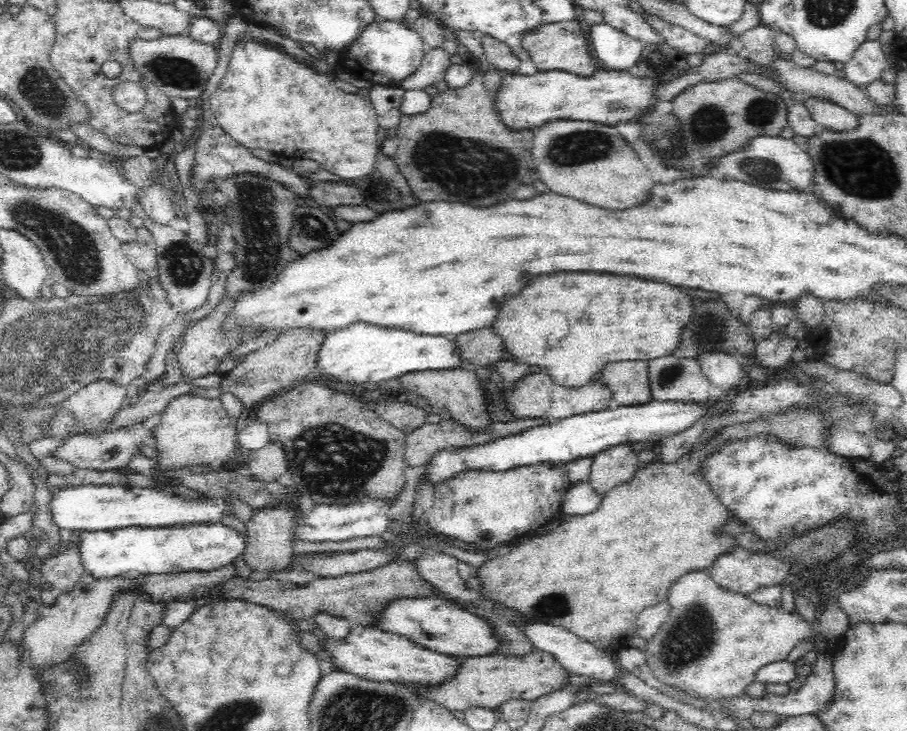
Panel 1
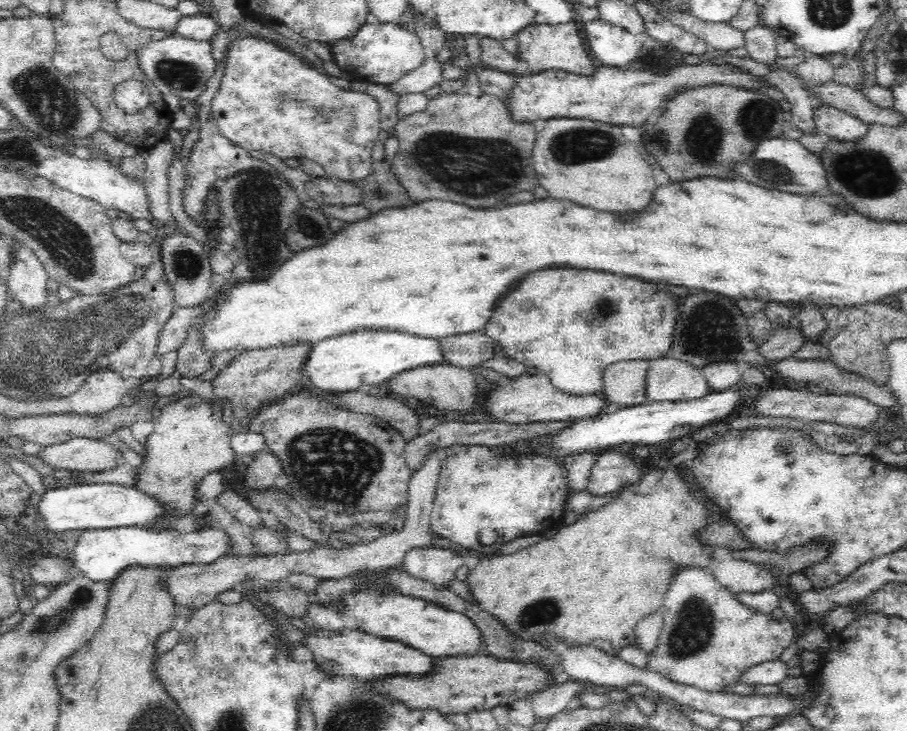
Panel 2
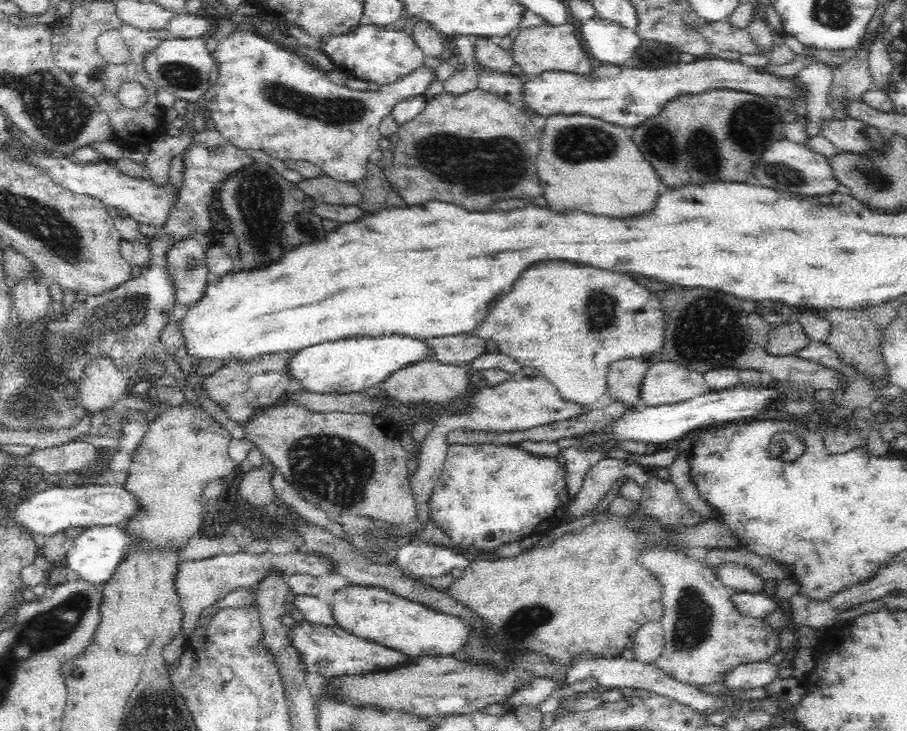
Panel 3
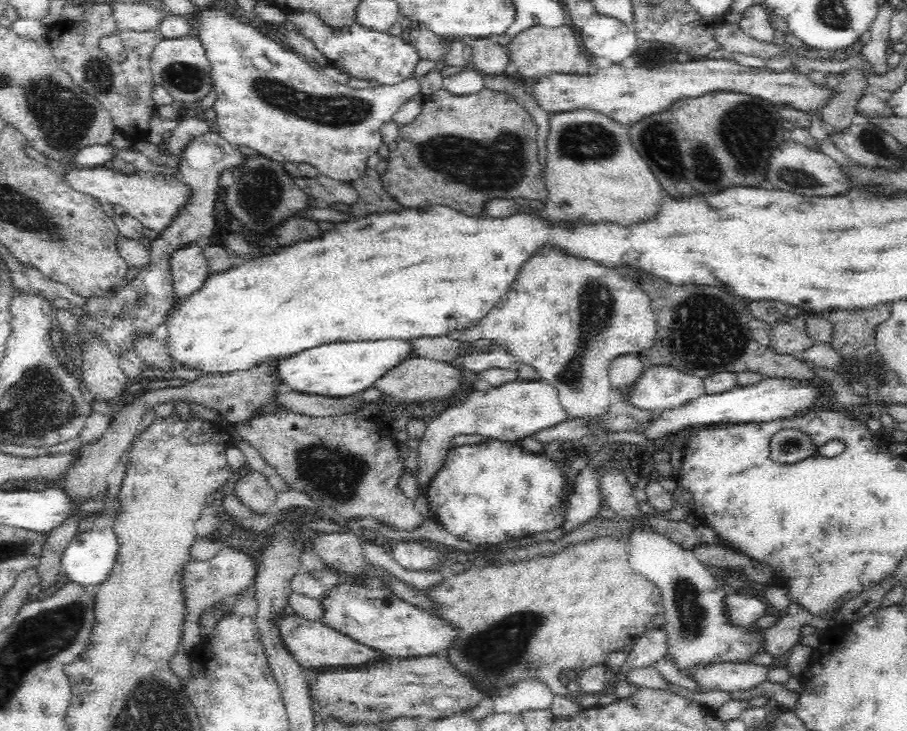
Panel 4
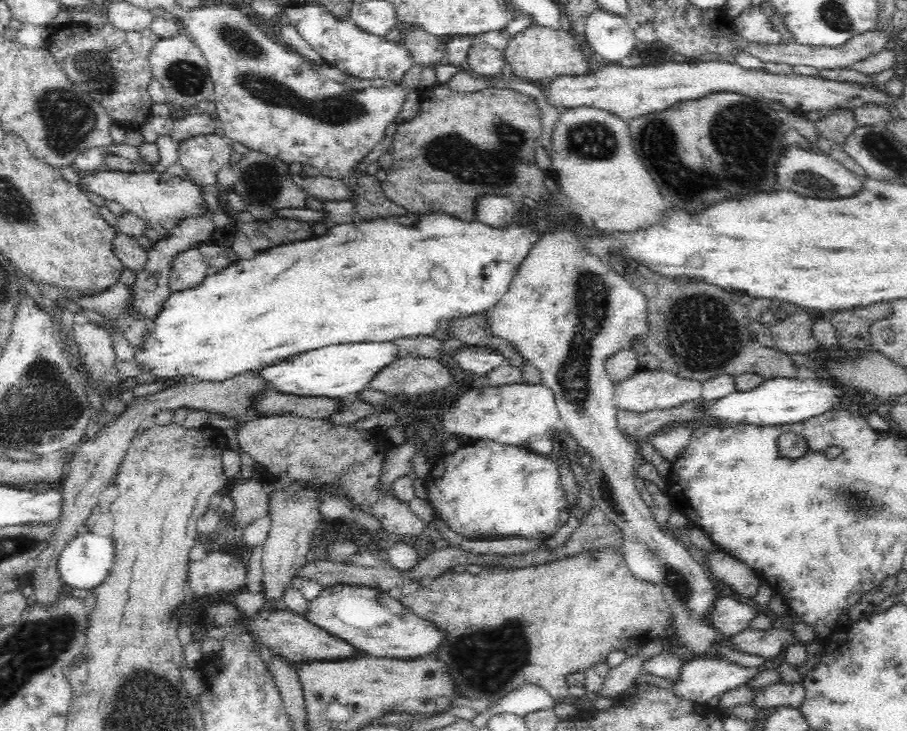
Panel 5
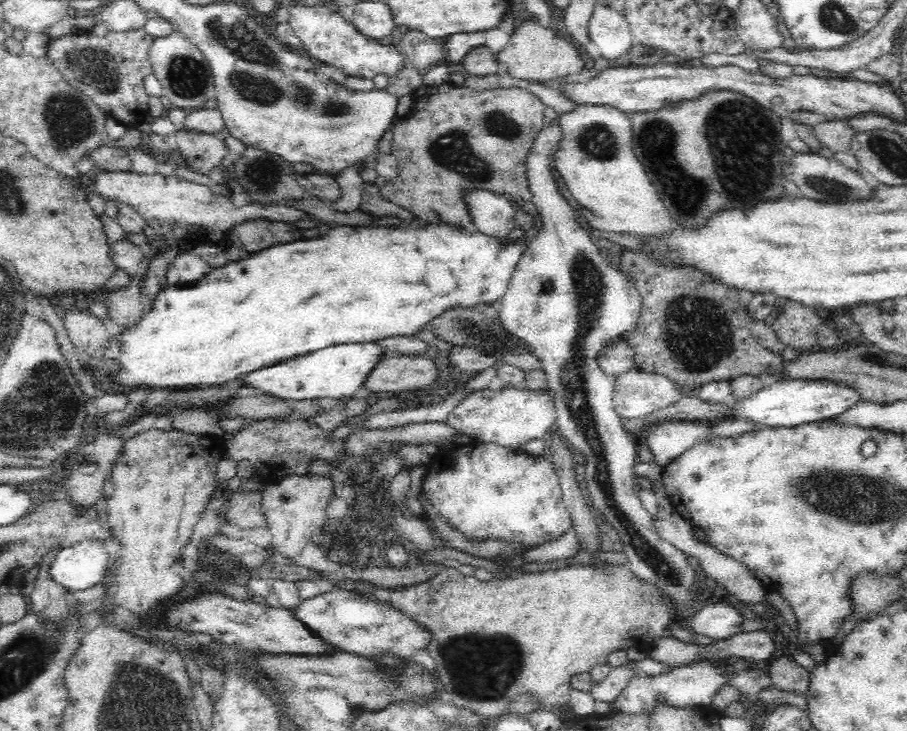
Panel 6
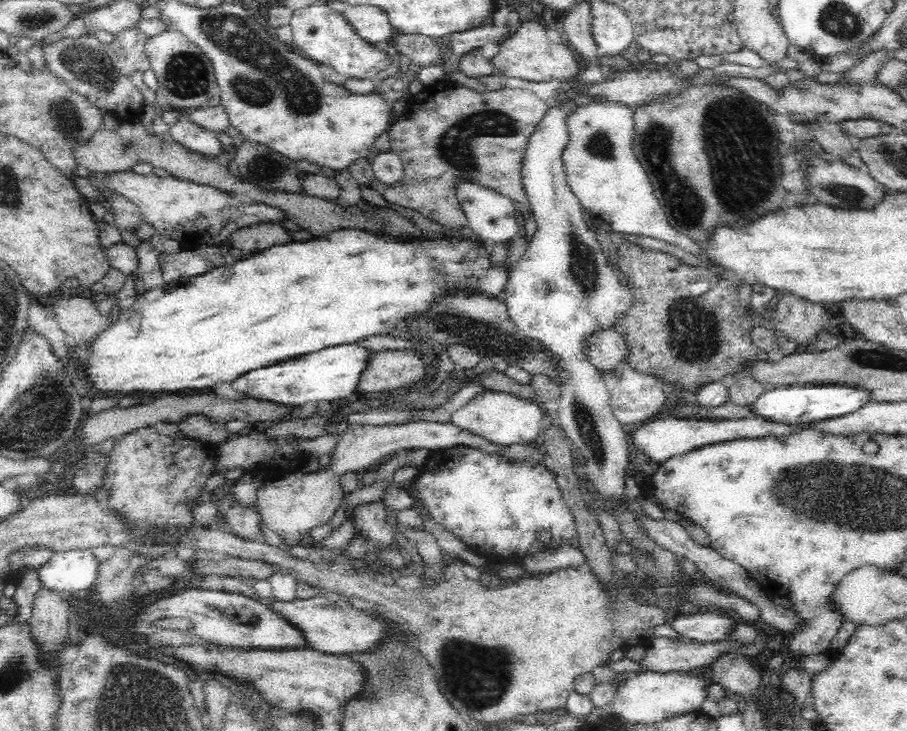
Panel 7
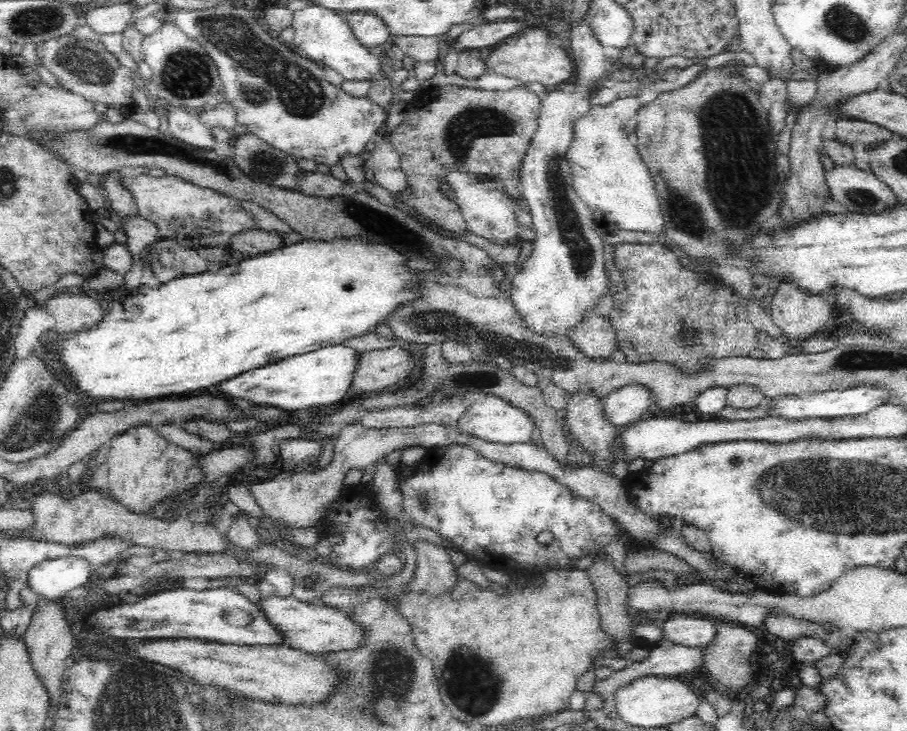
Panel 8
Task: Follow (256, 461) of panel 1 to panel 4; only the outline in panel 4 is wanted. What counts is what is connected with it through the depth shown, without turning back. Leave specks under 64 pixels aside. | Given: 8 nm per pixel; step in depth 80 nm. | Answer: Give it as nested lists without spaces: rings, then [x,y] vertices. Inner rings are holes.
[[[251,470],[236,482],[234,493],[254,512],[265,513],[270,506],[275,506],[277,492],[271,487],[266,476]]]

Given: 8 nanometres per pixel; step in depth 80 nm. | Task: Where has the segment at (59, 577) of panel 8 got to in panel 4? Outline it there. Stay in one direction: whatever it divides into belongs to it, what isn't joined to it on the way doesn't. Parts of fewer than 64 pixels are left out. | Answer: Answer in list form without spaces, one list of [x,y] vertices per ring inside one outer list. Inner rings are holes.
[[[113,526],[92,528],[70,541],[62,556],[61,568],[69,580],[80,585],[100,585],[112,571],[119,548]]]

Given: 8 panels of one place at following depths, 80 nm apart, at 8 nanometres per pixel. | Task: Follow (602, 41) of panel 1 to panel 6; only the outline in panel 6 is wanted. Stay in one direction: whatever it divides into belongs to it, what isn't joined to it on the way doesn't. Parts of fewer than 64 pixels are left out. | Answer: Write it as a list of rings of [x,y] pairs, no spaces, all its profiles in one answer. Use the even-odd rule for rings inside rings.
[[[599,1],[588,23],[588,36],[597,47],[599,53],[608,60],[620,58],[624,53],[628,53],[634,45],[634,39],[628,24],[621,10],[608,8]]]

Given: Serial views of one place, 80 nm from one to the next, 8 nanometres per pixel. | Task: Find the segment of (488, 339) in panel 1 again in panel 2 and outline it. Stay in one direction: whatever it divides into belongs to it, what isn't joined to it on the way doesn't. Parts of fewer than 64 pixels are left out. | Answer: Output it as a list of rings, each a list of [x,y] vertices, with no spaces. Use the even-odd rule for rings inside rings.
[[[484,329],[468,334],[440,338],[447,364],[472,369],[494,357],[497,342]]]

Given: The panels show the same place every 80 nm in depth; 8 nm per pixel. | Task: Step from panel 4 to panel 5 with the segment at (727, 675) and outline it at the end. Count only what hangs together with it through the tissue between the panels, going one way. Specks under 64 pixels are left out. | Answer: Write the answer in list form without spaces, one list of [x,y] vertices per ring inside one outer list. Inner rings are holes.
[[[699,658],[688,660],[682,668],[680,682],[672,682],[671,689],[697,703],[706,703],[728,690],[748,685],[760,673],[760,668],[744,668],[724,659]]]

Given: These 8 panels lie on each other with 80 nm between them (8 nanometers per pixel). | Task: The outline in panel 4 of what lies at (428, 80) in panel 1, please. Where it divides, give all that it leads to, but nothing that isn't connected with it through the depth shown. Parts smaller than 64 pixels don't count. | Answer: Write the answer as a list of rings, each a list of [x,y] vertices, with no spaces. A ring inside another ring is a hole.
[[[212,9],[196,12],[191,16],[192,21],[194,21],[194,27],[197,28],[196,36],[198,36],[199,40],[203,43],[207,58],[209,59],[208,61],[210,61],[210,65],[212,65],[212,85],[214,86],[217,98],[211,107],[214,108],[214,112],[216,112],[215,124],[217,128],[219,128],[217,132],[234,147],[249,146],[256,150],[258,154],[278,163],[296,162],[299,164],[306,162],[312,166],[316,166],[319,172],[324,176],[350,184],[351,181],[363,176],[367,169],[366,162],[368,157],[376,153],[380,144],[383,143],[381,139],[381,126],[386,121],[393,120],[393,114],[398,110],[401,104],[408,102],[412,96],[416,96],[420,93],[420,77],[416,78],[416,76],[412,75],[398,84],[391,84],[390,86],[378,84],[376,87],[369,86],[364,89],[353,89],[345,84],[333,82],[330,78],[328,78],[328,82],[326,82],[326,75],[324,75],[323,71],[319,72],[316,70],[312,64],[306,61],[306,58],[295,54],[296,52],[294,50],[289,52],[289,50],[285,50],[285,48],[282,48],[282,46],[279,46],[276,42],[272,42],[270,38],[267,38],[266,35],[262,35],[256,28],[244,23],[243,18],[234,17],[227,11],[212,11]]]

